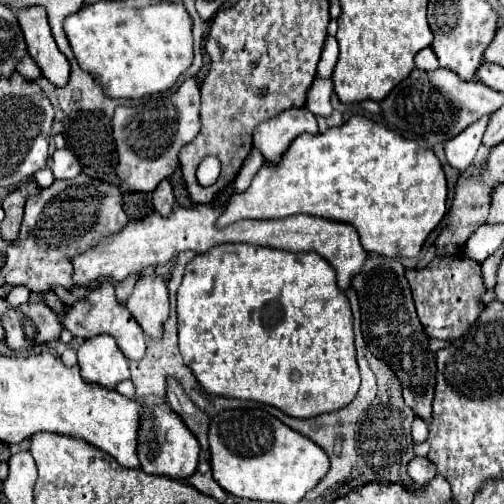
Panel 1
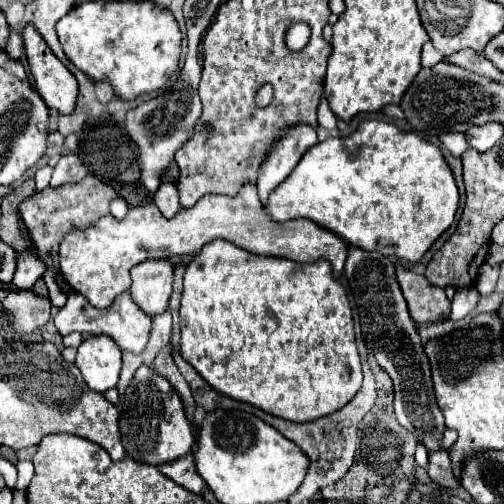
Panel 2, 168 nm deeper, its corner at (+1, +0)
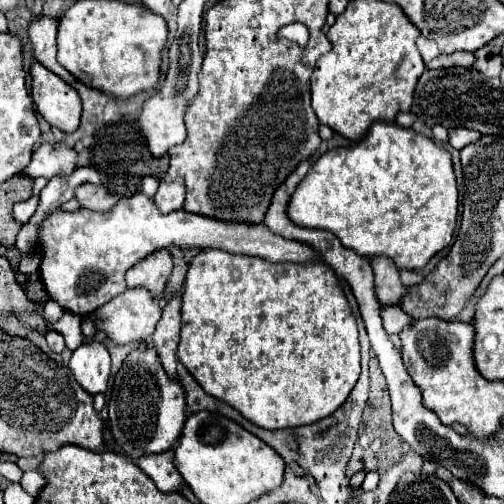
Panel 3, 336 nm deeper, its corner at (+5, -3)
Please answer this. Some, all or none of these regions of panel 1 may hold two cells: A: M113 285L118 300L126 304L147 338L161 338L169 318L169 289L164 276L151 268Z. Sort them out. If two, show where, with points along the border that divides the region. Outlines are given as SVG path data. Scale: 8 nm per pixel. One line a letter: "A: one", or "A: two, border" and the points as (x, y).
A: two, border (139, 275), (127, 300), (124, 302)

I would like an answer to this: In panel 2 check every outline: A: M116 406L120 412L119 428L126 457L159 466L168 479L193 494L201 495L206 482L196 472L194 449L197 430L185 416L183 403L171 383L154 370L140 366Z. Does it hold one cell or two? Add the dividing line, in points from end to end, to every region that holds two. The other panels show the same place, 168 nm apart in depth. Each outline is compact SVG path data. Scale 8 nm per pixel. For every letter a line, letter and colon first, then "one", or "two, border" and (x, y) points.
A: two, border (193, 453), (187, 453), (177, 459), (158, 465)

